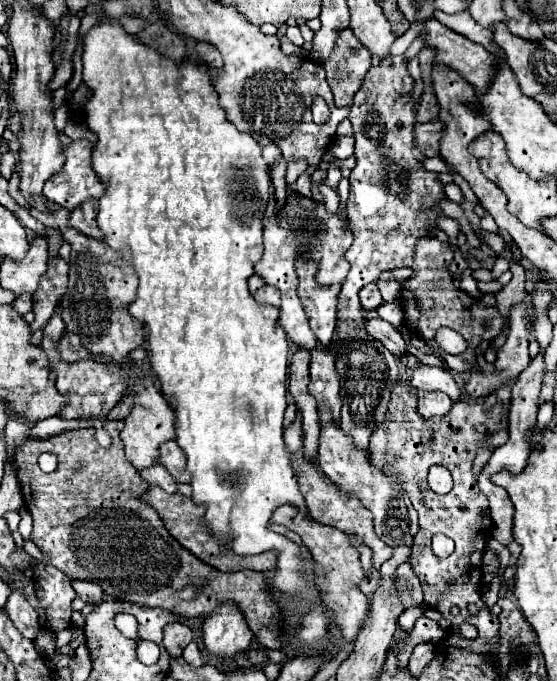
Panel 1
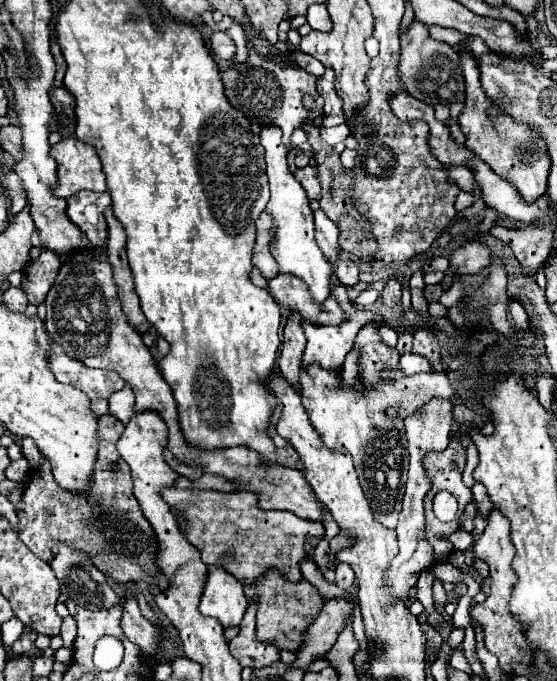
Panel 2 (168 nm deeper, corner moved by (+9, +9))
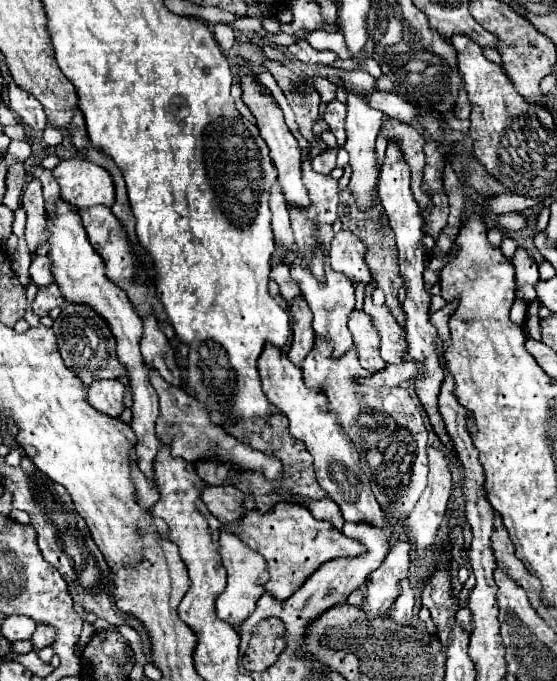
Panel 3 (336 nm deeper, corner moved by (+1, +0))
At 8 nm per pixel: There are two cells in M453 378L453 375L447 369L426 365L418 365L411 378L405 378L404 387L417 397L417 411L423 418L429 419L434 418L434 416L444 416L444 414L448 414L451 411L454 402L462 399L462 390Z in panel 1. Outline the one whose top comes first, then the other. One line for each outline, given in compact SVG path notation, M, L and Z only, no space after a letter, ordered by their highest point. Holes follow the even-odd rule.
M418 365L411 375L415 388L445 392L454 402L462 399L462 390L449 370L433 366Z
M405 378L404 387L417 397L417 411L423 418L429 419L434 418L434 416L444 416L444 414L448 414L451 411L453 401L445 392L420 390L420 388L415 388L409 378Z

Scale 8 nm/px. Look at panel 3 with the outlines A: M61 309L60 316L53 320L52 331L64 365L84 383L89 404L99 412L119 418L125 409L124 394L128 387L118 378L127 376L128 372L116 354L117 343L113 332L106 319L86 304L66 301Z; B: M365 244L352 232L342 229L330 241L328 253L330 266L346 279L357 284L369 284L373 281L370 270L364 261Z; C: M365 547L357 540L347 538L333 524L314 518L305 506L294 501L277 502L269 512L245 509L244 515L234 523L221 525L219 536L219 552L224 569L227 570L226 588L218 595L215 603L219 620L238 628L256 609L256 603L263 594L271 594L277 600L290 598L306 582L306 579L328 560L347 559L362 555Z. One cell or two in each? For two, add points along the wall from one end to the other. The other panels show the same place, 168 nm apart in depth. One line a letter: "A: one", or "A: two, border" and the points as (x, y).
A: two, border (117, 379), (99, 378), (85, 385)
B: one
C: two, border (221, 532), (234, 533), (262, 557), (268, 572), (268, 578), (263, 583), (265, 592)

